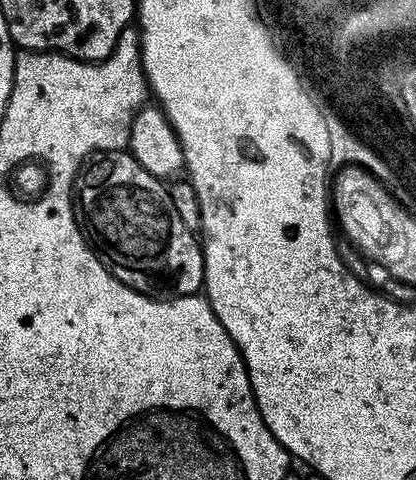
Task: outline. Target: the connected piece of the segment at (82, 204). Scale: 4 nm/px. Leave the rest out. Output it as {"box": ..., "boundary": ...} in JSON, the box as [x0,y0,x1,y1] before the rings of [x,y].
{"box":[75,149,205,299],"boundary":[[[104,149],[85,158],[75,182],[75,209],[80,224],[94,253],[127,287],[146,297],[168,299],[191,297],[202,292],[205,283],[205,254],[198,234],[179,219],[175,203],[171,203],[166,182],[152,177],[125,149]]]}

